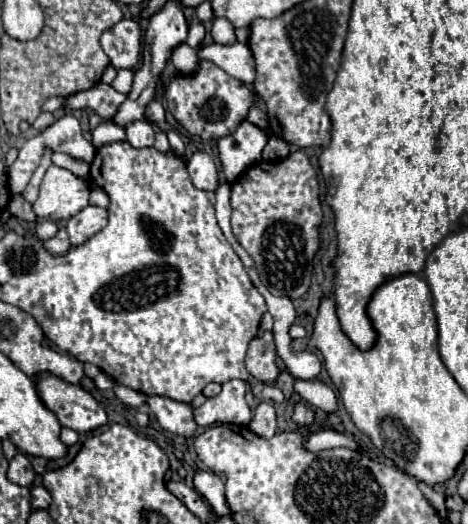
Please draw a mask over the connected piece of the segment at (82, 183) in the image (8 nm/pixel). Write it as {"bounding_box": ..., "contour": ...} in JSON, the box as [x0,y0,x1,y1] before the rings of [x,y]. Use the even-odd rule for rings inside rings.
{"bounding_box":[33,165,89,219],"contour":[[[51,165],[43,177],[39,199],[33,203],[41,219],[69,219],[89,205],[89,177],[77,177],[69,169]]]}

